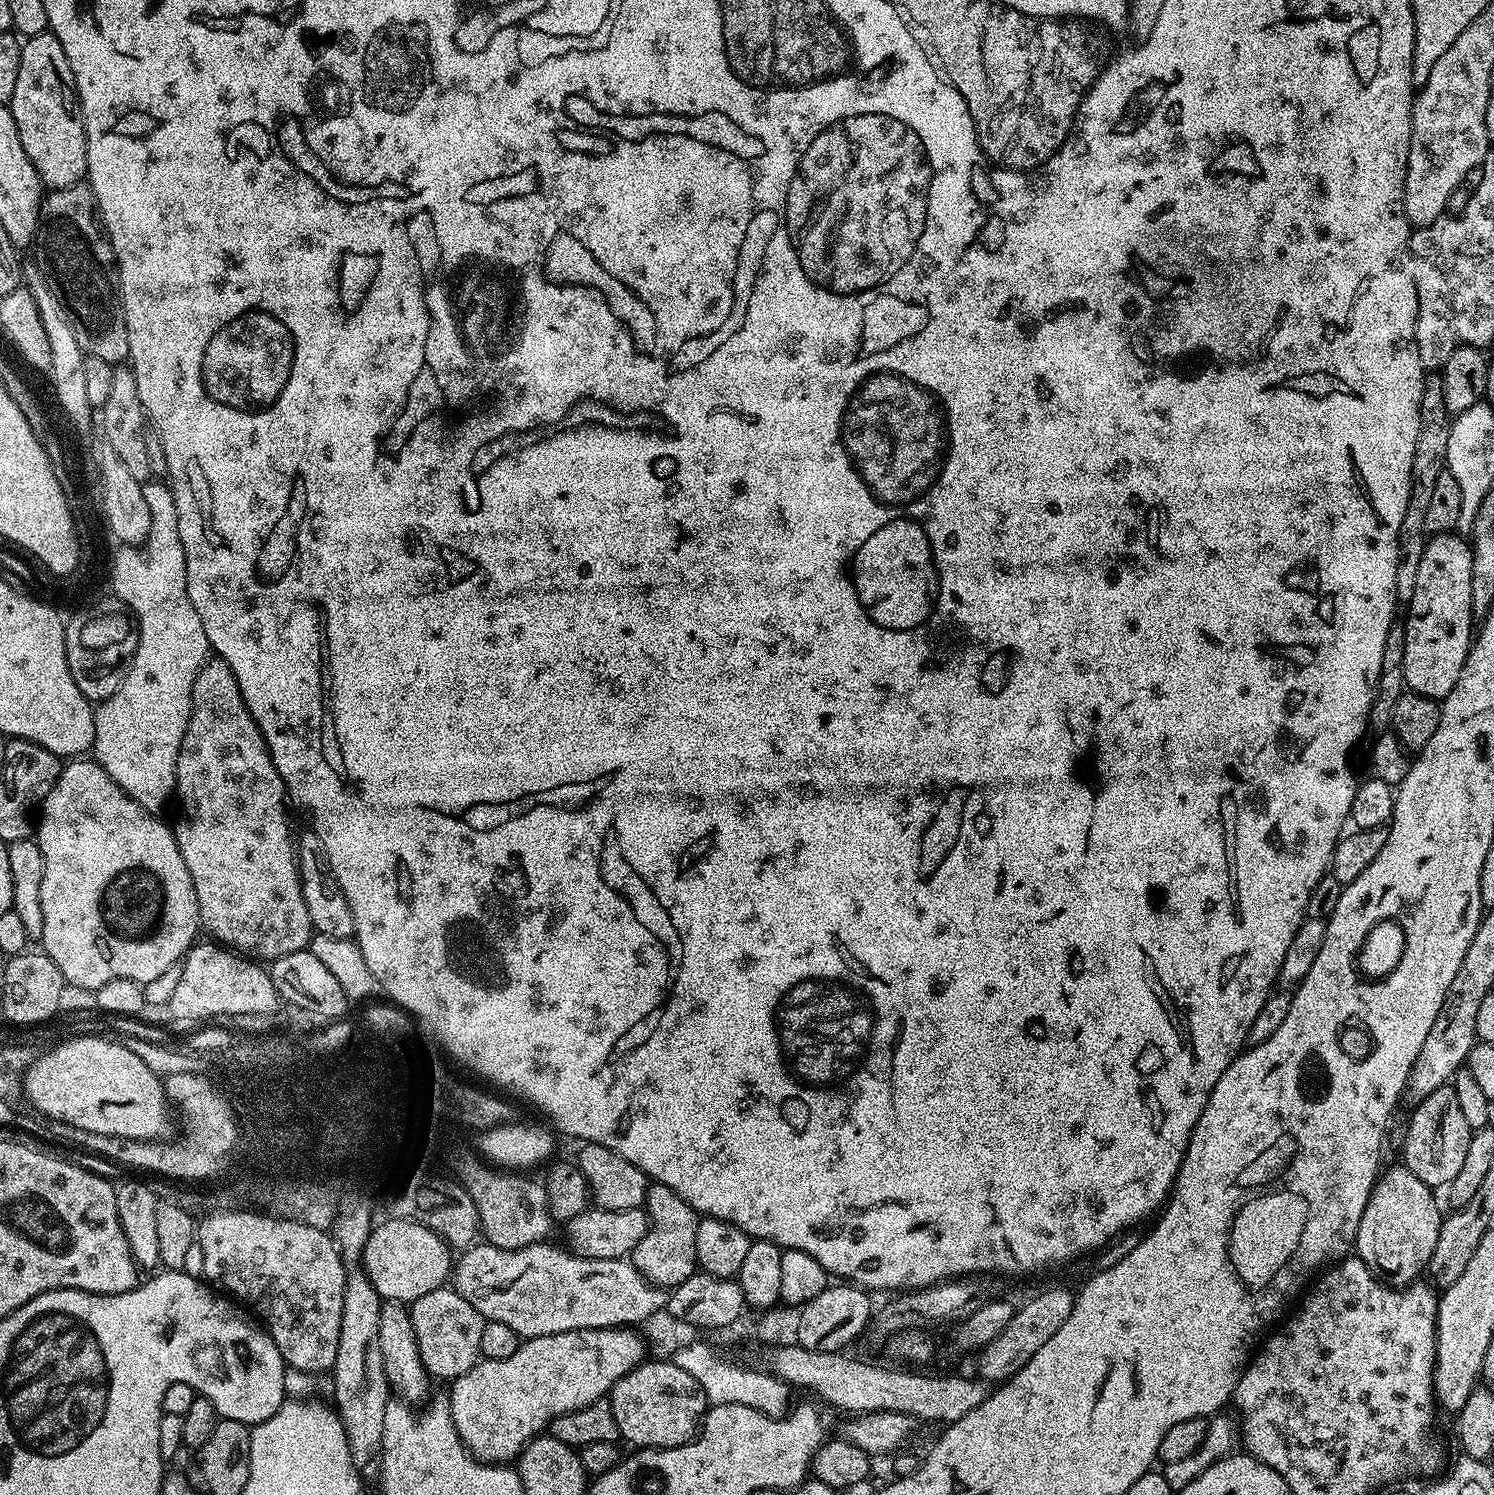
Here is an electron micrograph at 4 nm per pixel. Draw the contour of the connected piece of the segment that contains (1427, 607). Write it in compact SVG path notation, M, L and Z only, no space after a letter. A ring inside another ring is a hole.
M1456 532L1433 535L1424 545L1422 562L1414 578L1412 603L1407 605L1408 621L1404 624L1404 680L1409 689L1431 700L1442 702L1454 690L1458 674L1468 657L1474 639L1474 619L1471 612L1472 545Z

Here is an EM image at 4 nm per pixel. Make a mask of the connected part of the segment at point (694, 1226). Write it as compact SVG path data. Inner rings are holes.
M655 1182L648 1185L644 1208L648 1213L648 1229L646 1238L642 1238L642 1242L634 1246L630 1257L632 1265L651 1284L665 1290L674 1289L698 1270L694 1238L698 1235L701 1217L685 1200L678 1198L678 1194L670 1190L670 1186L662 1186Z

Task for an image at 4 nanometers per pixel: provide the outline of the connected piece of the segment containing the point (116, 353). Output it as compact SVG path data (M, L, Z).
M81 182L74 186L54 188L45 195L40 202L40 225L36 231L35 248L35 267L49 284L54 298L62 304L84 355L102 358L102 362L110 362L113 366L123 365L128 360L128 327L124 317L124 302L120 298L120 271L116 269L116 256L107 235L98 223L96 196L92 193L91 184Z

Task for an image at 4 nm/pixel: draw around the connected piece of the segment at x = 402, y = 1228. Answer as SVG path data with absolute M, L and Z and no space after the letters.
M388 1218L385 1224L373 1227L364 1247L362 1267L381 1301L411 1302L449 1283L454 1272L454 1252L434 1230L413 1220Z

